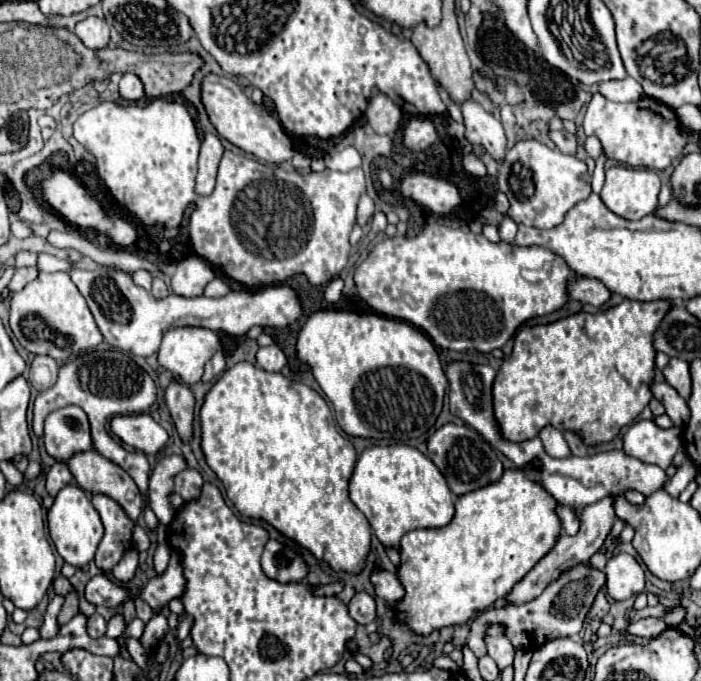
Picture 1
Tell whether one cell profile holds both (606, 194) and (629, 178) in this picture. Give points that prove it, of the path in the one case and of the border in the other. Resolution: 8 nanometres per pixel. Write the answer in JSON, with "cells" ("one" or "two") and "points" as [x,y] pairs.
{"cells":"one","points":[[618,195]]}

